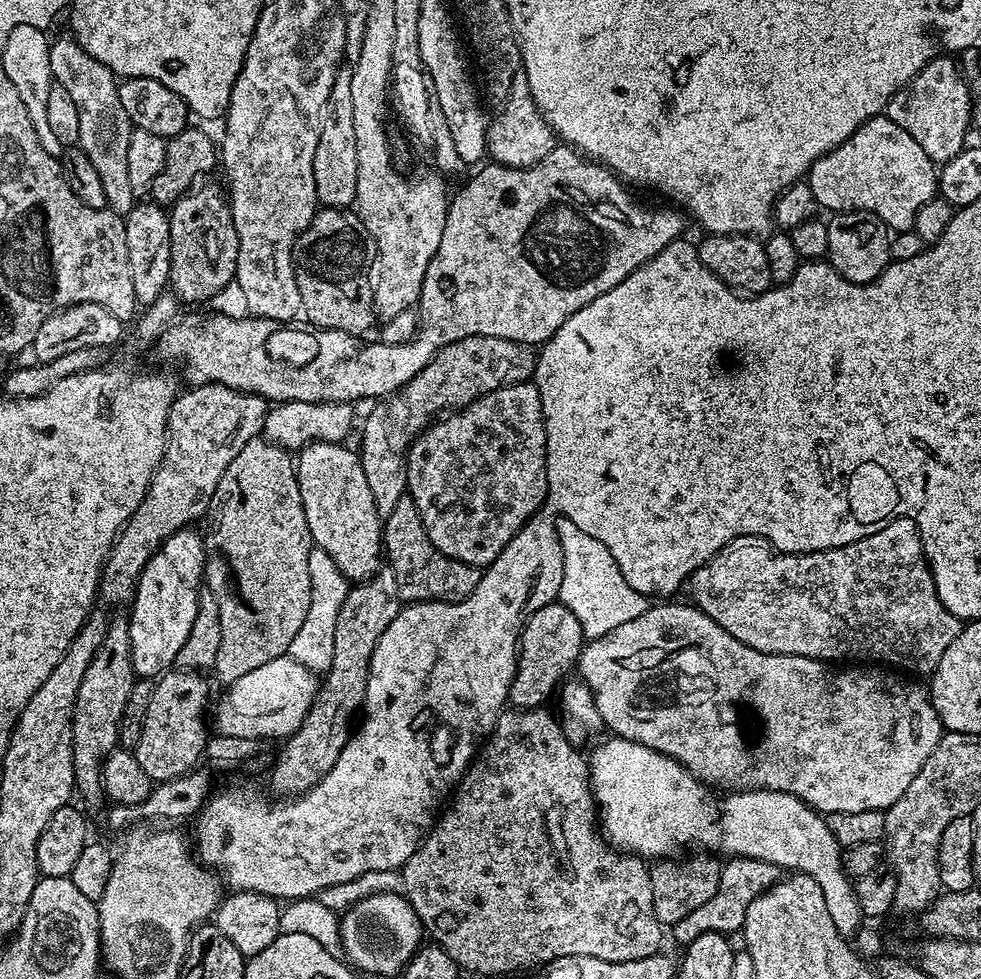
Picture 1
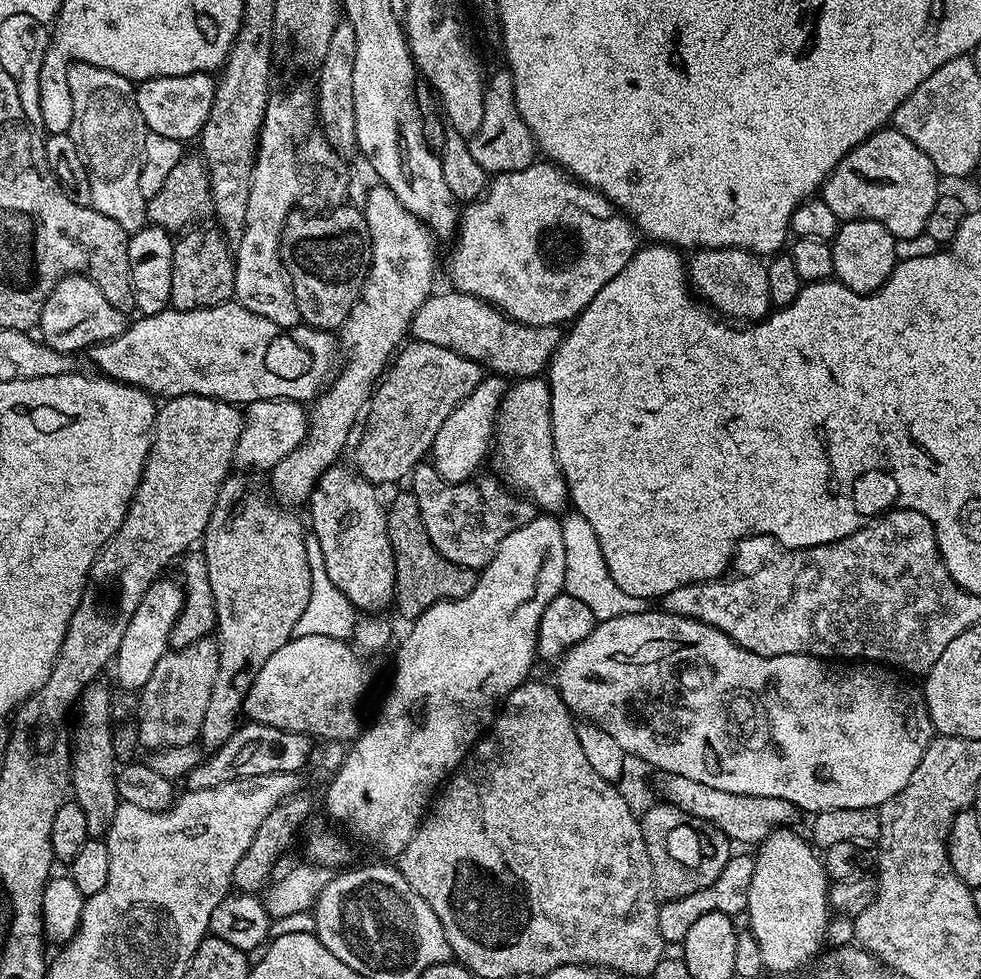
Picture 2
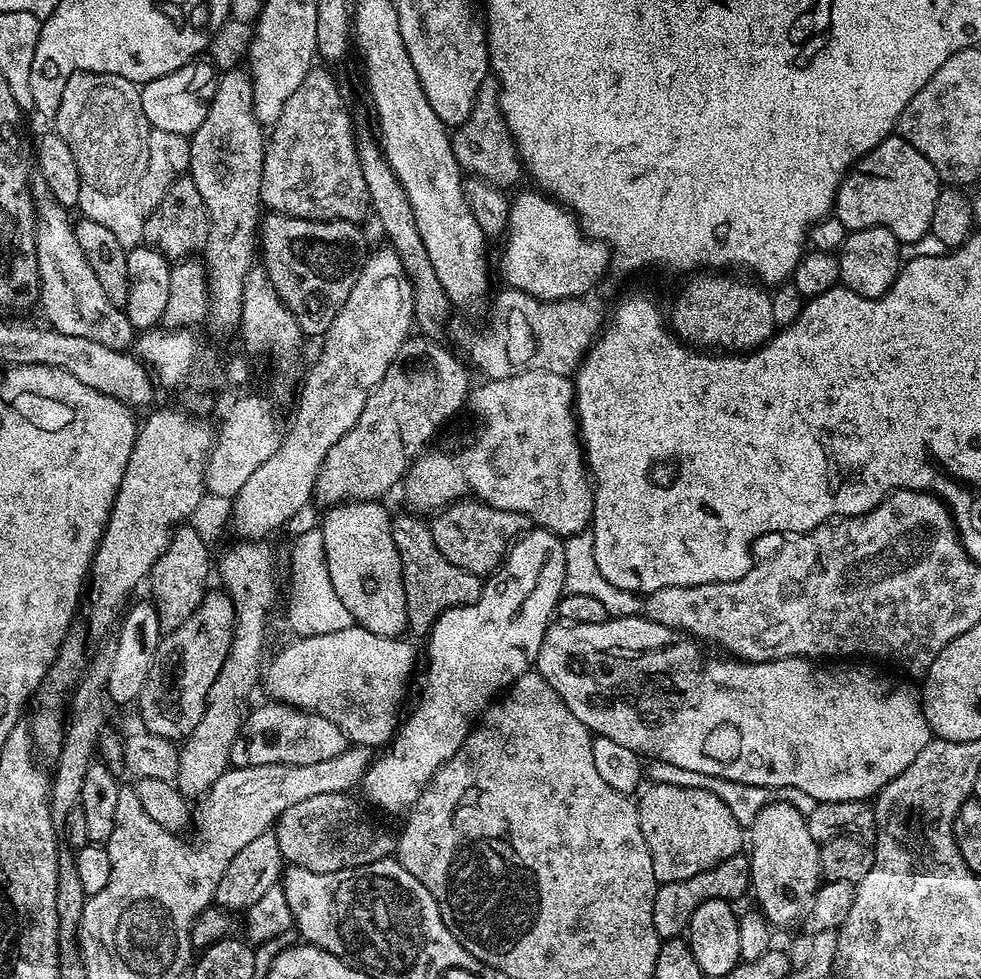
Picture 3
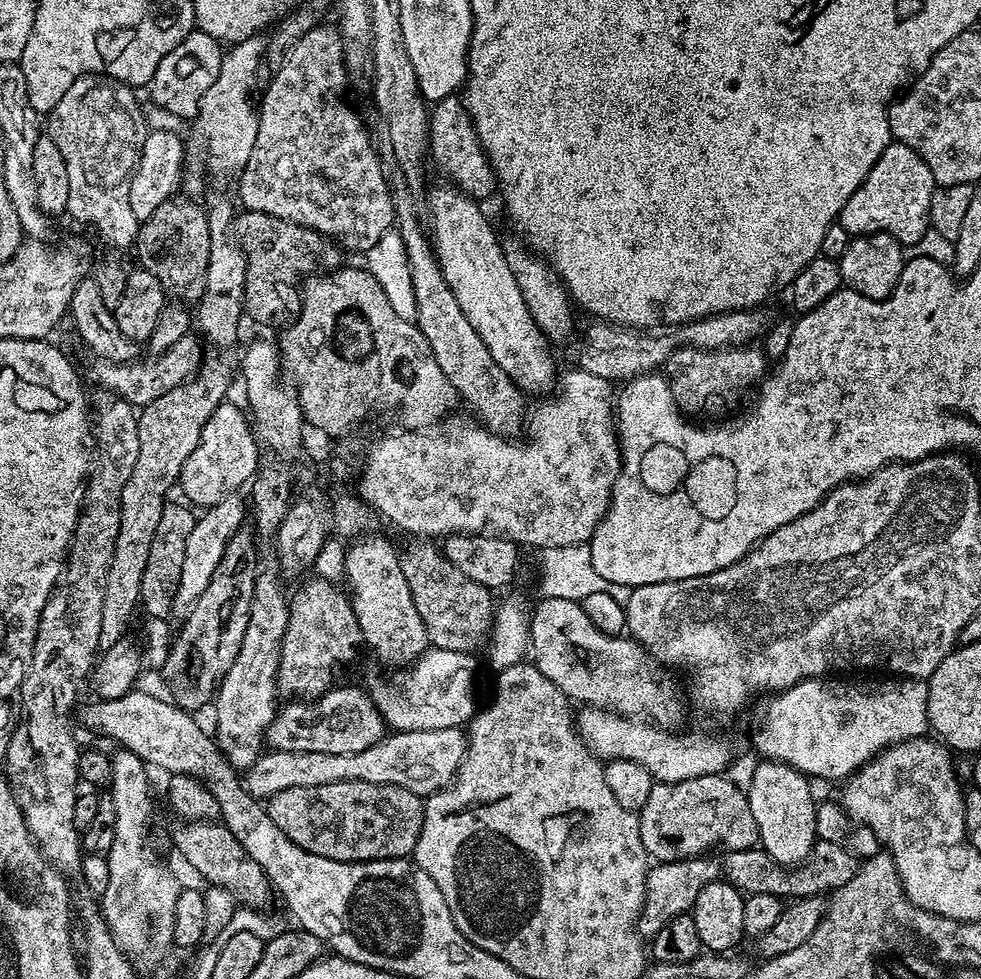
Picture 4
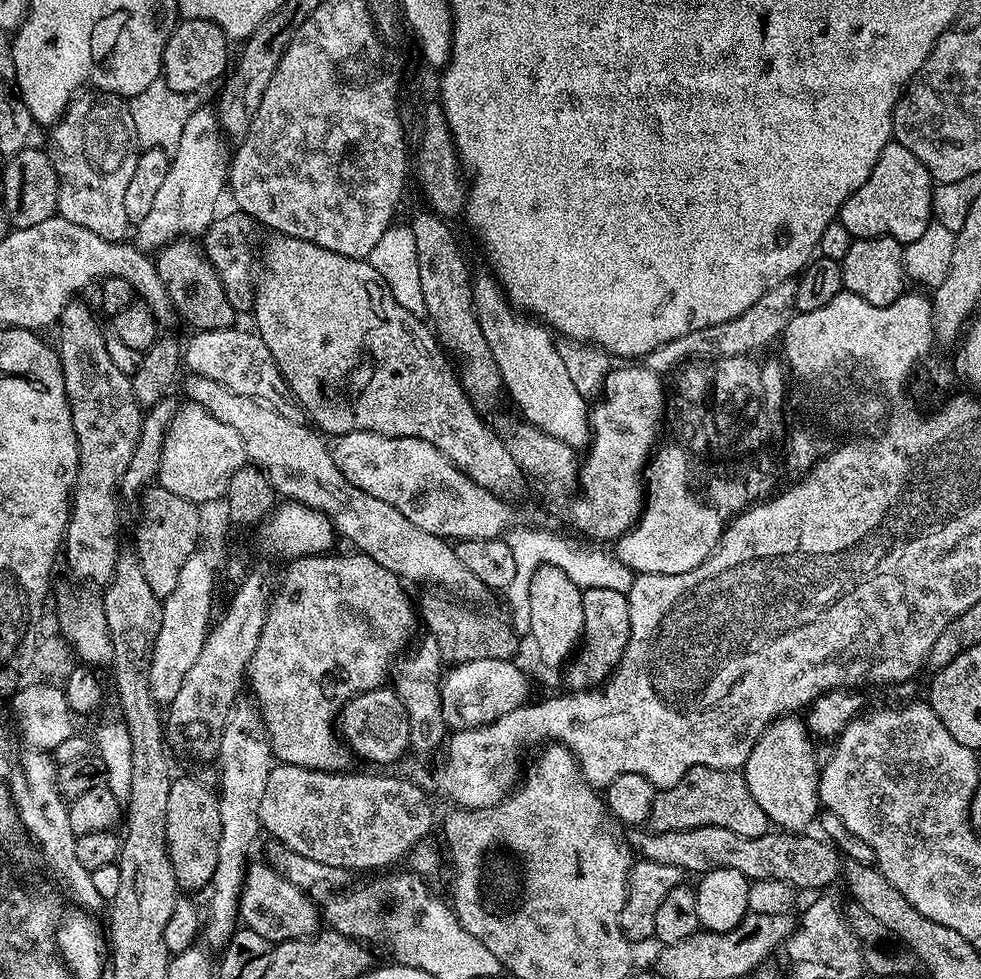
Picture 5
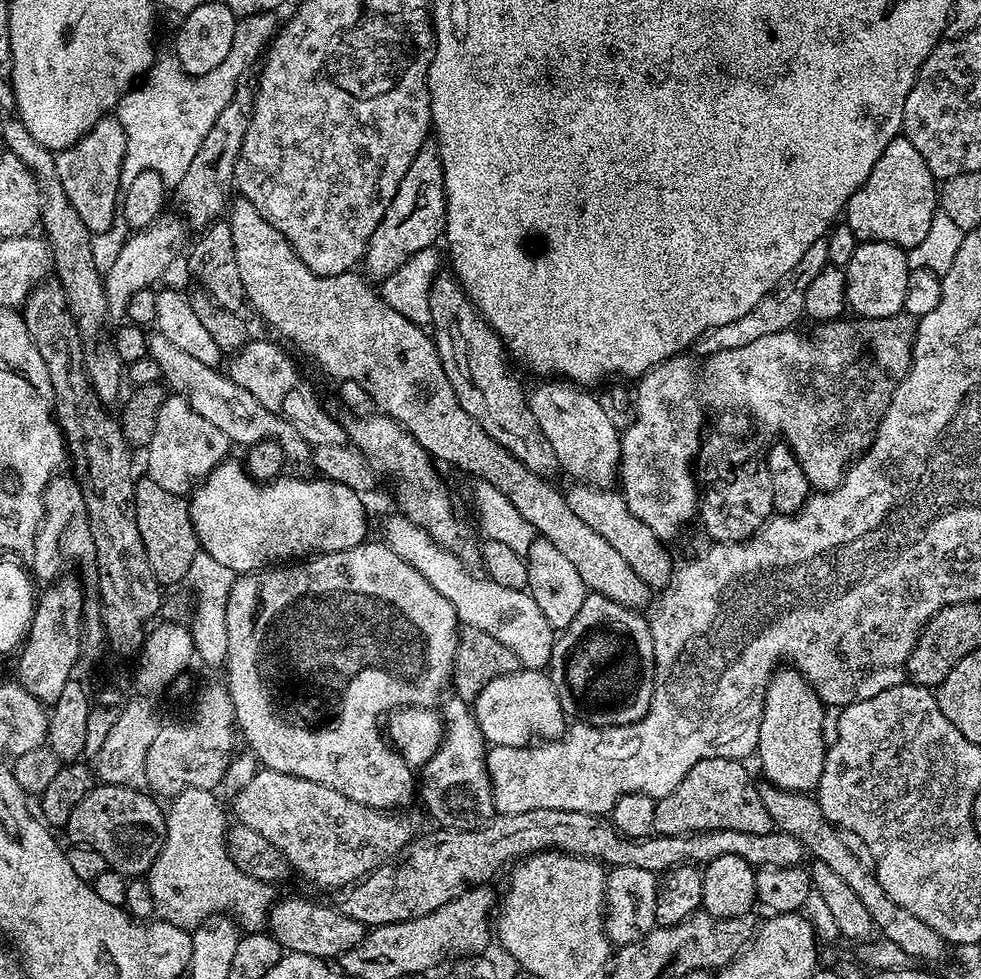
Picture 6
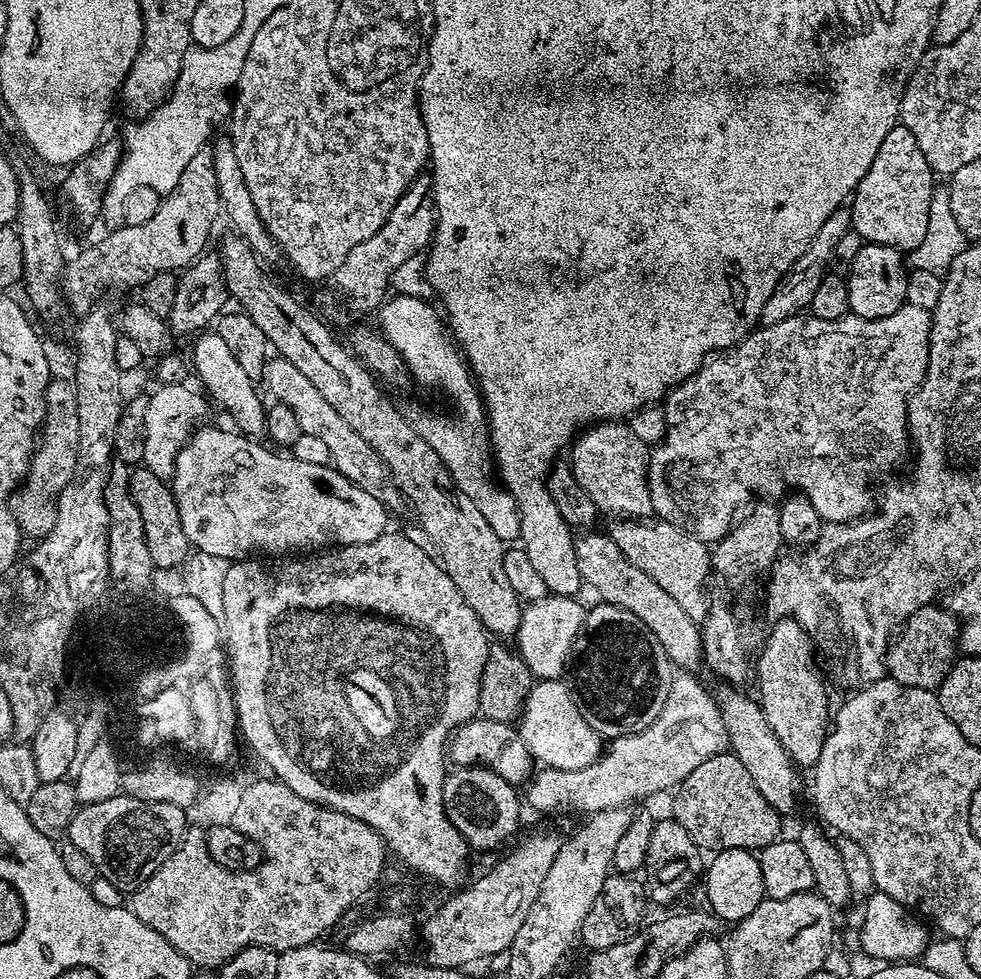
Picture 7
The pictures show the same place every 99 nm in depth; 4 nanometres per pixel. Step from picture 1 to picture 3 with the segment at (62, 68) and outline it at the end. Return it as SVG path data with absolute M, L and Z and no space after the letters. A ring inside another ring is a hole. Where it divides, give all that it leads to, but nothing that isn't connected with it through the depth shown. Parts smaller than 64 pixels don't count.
M103 72L70 74L62 90L62 102L54 113L55 120L54 131L60 135L62 142L66 142L66 146L70 146L70 154L74 154L74 163L78 166L78 212L85 216L85 221L106 226L106 230L110 230L110 234L114 234L126 250L141 247L144 244L143 224L146 216L136 201L136 181L146 140L142 132L140 136L142 117L137 85L121 76L106 76Z

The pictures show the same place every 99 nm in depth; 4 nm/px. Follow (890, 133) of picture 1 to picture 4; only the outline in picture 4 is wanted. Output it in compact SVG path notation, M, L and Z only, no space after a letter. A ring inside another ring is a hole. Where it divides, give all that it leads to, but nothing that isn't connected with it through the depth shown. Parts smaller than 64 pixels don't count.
M890 143L864 176L862 186L850 194L846 206L840 211L838 222L852 238L885 232L899 240L901 245L914 246L922 234L930 231L930 198L937 187L934 174L930 174L930 166L926 166L926 162L922 162L910 146Z

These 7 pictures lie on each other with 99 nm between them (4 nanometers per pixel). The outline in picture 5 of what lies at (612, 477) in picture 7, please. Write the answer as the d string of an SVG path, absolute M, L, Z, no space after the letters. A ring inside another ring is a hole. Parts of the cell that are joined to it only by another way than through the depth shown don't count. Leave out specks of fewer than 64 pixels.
M487 275L471 277L472 305L478 324L482 326L482 334L486 334L486 346L490 346L490 354L494 354L494 362L504 383L503 391L520 407L519 415L527 423L572 448L587 449L590 443L590 404L566 374L553 333L543 323L515 307L495 275Z

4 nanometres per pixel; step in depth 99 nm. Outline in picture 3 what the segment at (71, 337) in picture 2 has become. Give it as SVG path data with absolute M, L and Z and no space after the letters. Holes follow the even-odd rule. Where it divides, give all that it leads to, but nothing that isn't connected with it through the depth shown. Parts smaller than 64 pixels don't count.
M36 178L30 184L32 199L36 206L36 253L38 254L38 274L40 275L40 294L38 303L44 311L47 327L55 332L61 332L74 338L90 338L90 342L102 342L102 346L107 348L118 348L128 350L134 344L134 329L130 321L126 318L123 310L114 307L110 298L106 298L106 290L102 290L102 282L98 282L98 274L90 266L90 262L84 256L84 251L80 245L81 237L72 229L72 224L68 221L69 209L63 208L50 194L46 182Z

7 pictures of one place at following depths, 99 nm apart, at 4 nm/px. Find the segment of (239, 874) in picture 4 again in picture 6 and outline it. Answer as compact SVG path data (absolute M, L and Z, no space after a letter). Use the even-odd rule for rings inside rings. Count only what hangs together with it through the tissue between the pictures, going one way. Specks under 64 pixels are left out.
M292 896L289 900L277 899L268 909L266 928L281 949L321 958L339 958L344 952L358 946L366 933L362 922L354 922L354 918L342 914L339 907L327 908L324 904L314 904L300 896Z

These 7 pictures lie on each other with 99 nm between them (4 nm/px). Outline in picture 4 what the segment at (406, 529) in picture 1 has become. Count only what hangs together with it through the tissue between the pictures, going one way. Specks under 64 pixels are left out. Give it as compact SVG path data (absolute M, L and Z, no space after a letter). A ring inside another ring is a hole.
M412 542L399 549L402 574L406 574L406 582L410 585L410 598L414 598L414 606L418 614L422 614L424 625L428 631L431 647L445 648L455 652L469 653L476 644L485 643L492 631L494 619L493 593L489 589L478 586L458 570L444 557L443 551L432 542Z

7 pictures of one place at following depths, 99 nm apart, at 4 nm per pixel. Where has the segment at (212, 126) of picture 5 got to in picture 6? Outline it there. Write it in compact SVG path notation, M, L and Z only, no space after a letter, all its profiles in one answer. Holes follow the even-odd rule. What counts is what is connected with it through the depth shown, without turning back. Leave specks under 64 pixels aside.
M161 215L146 228L133 231L122 246L122 251L114 264L103 275L104 293L107 302L107 317L115 322L121 321L126 315L130 298L139 290L152 288L171 266L176 252L182 246L185 223L175 215Z

